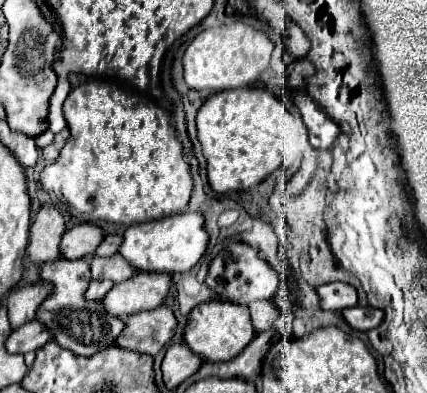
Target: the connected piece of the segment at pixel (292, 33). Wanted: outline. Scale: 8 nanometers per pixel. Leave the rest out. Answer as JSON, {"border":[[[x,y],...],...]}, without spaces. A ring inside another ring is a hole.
{"border":[[[287,19],[287,37],[285,37],[285,43],[287,43],[287,49],[289,53],[295,57],[295,59],[305,59],[309,49],[311,49],[311,43],[309,39],[305,37],[305,33],[301,31],[301,27],[297,23],[293,23],[291,19]]]}

